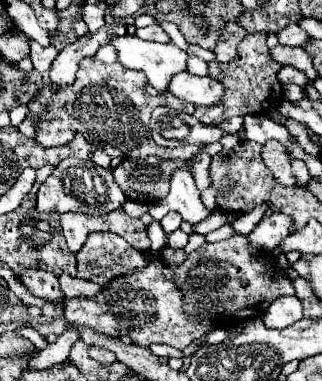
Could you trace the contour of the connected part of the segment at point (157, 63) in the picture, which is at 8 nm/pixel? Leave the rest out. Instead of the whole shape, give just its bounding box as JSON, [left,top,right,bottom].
[109,35,189,93]

